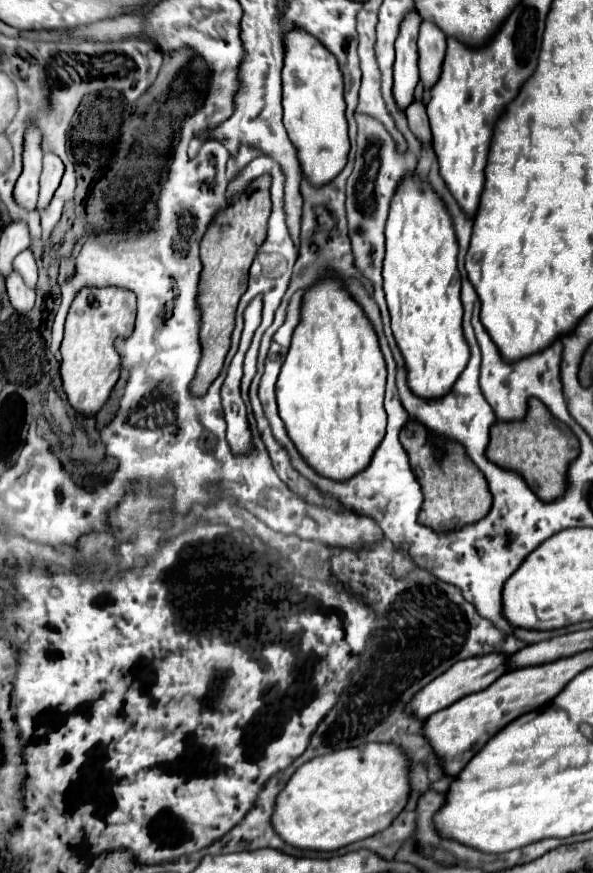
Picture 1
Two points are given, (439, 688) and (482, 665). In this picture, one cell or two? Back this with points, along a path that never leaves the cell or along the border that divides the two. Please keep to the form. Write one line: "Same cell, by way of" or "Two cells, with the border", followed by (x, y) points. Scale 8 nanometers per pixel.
Same cell, by way of (474, 674)

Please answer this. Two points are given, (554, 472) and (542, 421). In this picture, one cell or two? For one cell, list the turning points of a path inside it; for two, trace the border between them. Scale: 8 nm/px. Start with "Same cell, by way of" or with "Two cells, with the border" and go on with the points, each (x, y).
Same cell, by way of (541, 445)

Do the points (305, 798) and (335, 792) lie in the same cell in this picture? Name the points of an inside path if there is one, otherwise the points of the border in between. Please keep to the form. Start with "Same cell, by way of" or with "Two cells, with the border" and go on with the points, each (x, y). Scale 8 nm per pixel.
Same cell, by way of (322, 802)

